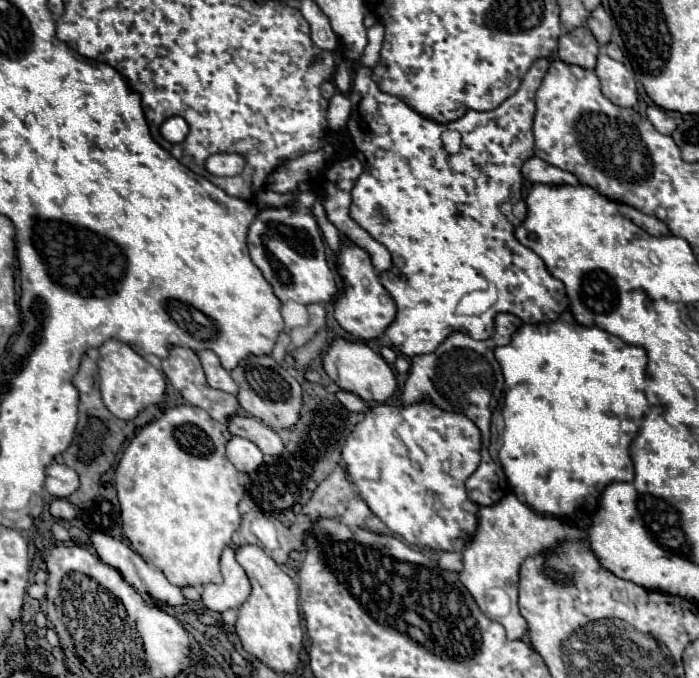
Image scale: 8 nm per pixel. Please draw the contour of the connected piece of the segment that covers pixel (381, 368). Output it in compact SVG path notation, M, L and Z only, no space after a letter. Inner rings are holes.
M345 339L333 341L329 351L323 357L323 369L343 391L351 391L351 393L359 395L363 401L385 403L397 391L397 377L395 377L393 369L387 365L387 361L379 353L369 349L365 343L357 345L357 343L349 343Z

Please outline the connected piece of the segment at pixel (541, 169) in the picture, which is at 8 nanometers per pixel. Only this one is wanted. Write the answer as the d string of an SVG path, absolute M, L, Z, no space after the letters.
M531 157L523 165L523 177L529 183L543 183L543 185L579 185L579 179L565 169L553 167L539 157Z

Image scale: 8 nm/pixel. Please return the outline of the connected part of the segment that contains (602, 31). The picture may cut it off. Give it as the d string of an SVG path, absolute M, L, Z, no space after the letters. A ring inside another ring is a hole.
M599 5L595 11L591 11L591 15L587 17L587 27L593 31L593 35L597 37L597 41L601 45L605 45L611 37L611 17L609 13L605 11L603 5Z

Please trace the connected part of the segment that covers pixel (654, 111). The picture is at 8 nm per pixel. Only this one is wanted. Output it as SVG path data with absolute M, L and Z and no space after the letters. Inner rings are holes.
M651 105L651 107L647 107L647 117L649 117L649 121L655 125L655 129L659 131L659 133L663 133L663 135L671 135L673 131L675 131L675 119L673 117L669 117L661 107L657 107L657 105Z

